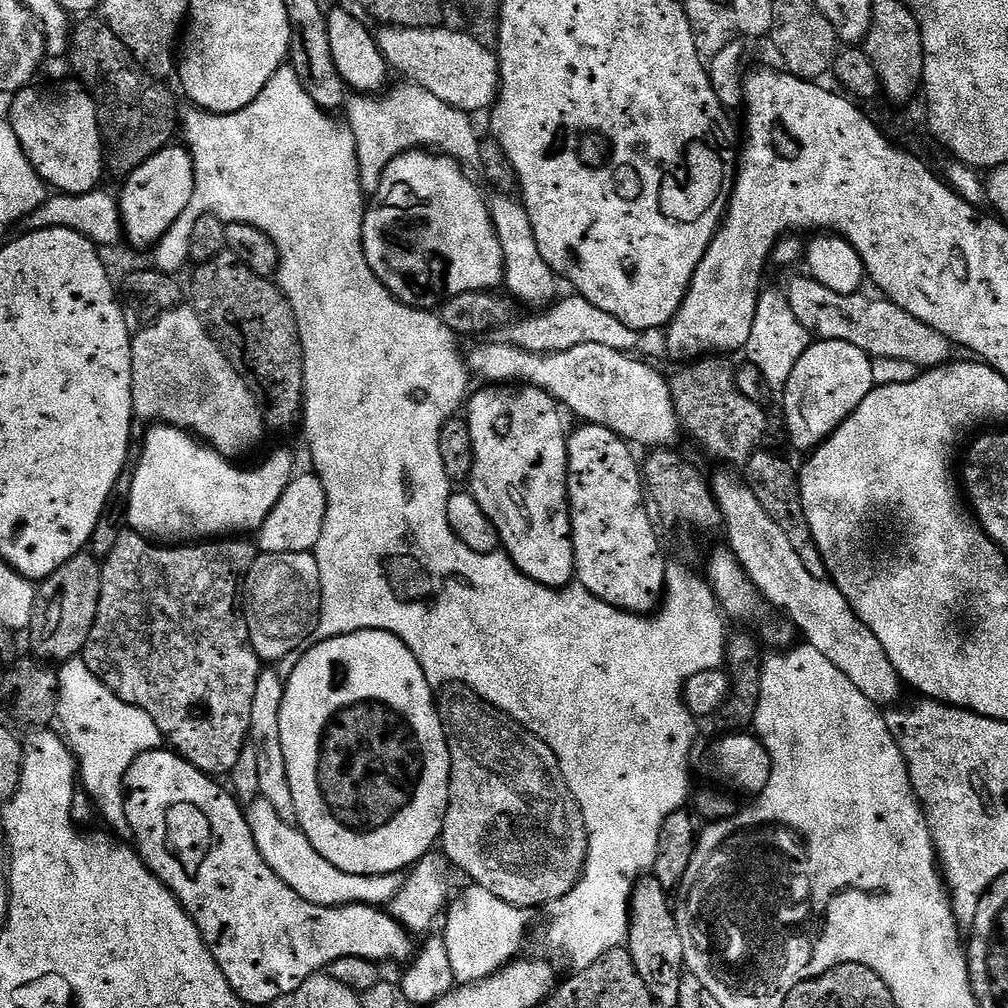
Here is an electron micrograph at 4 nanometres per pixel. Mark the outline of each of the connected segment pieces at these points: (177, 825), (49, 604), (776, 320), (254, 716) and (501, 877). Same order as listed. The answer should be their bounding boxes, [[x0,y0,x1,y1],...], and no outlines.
[[124,750,413,1005],[26,554,102,662],[744,289,812,391],[248,671,296,824],[436,683,588,910]]

